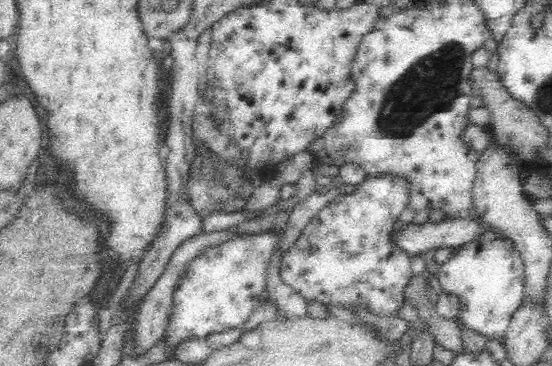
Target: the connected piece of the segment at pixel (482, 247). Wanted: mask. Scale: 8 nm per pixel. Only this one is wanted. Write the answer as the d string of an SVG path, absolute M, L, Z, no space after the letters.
M487 239L473 242L467 247L459 248L451 253L446 262L435 265L431 275L437 278L441 292L455 294L460 300L458 319L463 328L479 332L488 340L501 341L505 336L509 324L517 310L524 302L524 262L520 253L517 253L516 246L512 241L499 241Z

